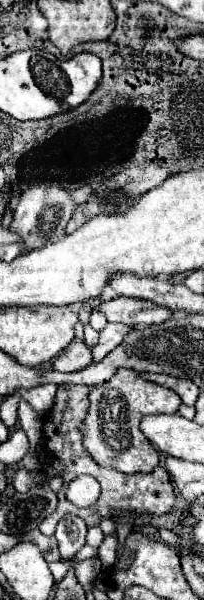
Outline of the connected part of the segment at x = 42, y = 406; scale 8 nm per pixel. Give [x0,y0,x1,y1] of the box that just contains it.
[21,383,57,415]

